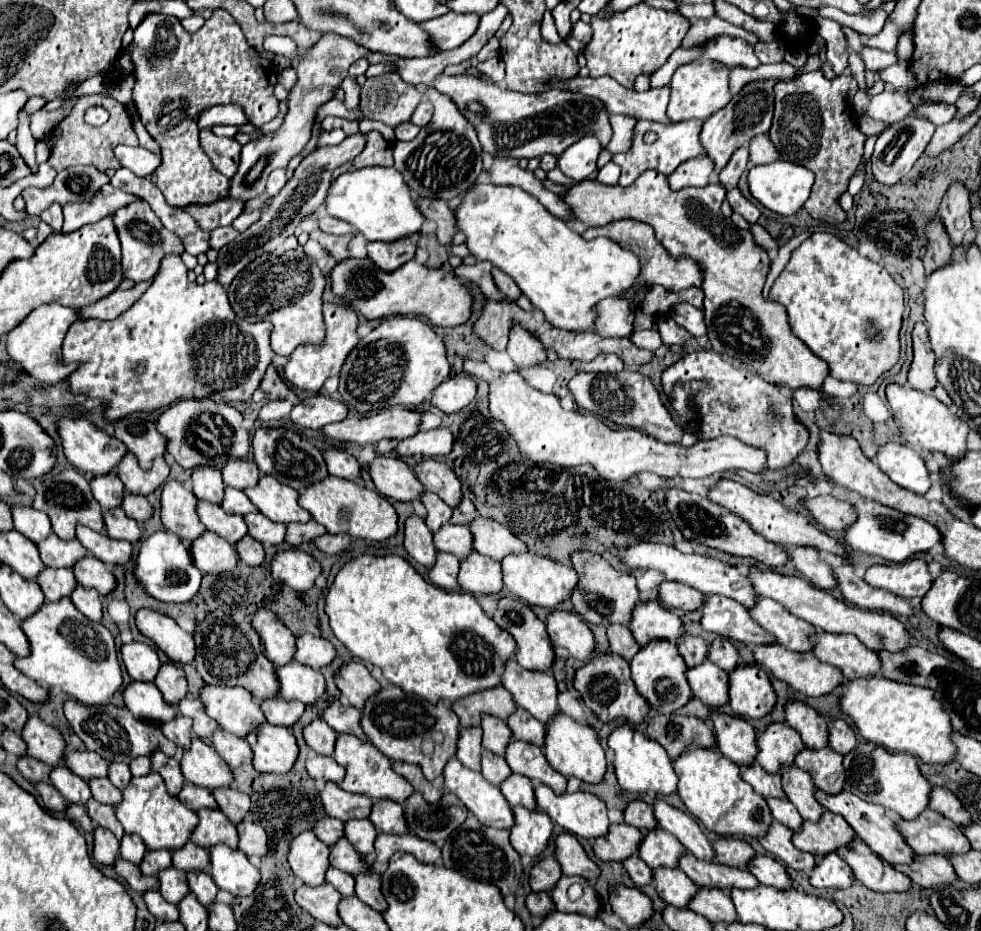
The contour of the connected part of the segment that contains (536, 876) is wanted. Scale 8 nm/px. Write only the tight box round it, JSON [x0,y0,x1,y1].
[529,856,561,892]

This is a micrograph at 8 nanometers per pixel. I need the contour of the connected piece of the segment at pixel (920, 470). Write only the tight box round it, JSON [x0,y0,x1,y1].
[873,444,931,494]

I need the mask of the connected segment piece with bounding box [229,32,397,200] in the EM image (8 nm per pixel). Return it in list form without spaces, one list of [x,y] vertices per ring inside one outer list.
[[[323,32],[317,44],[313,44],[307,52],[299,54],[297,82],[295,82],[295,86],[289,92],[289,112],[287,112],[283,124],[275,132],[265,134],[259,140],[251,140],[249,144],[243,146],[239,172],[231,180],[229,198],[251,200],[255,196],[261,196],[265,192],[267,176],[271,174],[271,170],[287,168],[287,162],[293,156],[303,152],[305,144],[311,138],[311,126],[315,122],[319,106],[323,106],[325,102],[329,102],[335,96],[335,90],[347,78],[349,66],[361,56],[369,58],[371,64],[397,60],[397,58],[385,58],[385,54],[369,54],[369,50],[361,50],[361,46],[357,46],[355,42],[349,42],[347,38],[341,38],[341,36],[333,34],[333,32]]]

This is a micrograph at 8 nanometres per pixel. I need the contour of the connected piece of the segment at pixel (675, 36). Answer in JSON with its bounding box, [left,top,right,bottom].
[585,6,691,88]

